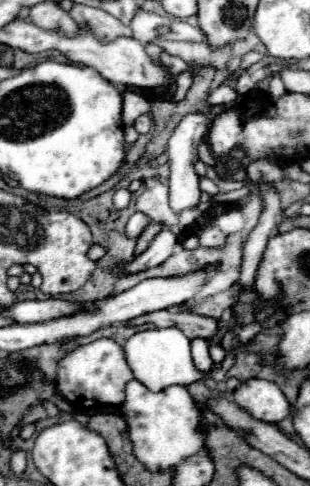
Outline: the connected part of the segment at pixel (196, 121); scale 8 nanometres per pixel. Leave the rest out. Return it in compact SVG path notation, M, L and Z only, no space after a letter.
M191 112L181 118L181 122L173 128L171 138L167 142L167 154L169 154L169 166L171 166L171 176L169 176L169 198L171 198L171 208L175 212L183 212L187 208L195 208L199 204L199 176L195 172L195 162L199 160L197 148L205 142L205 136L209 132L211 116L203 112Z

